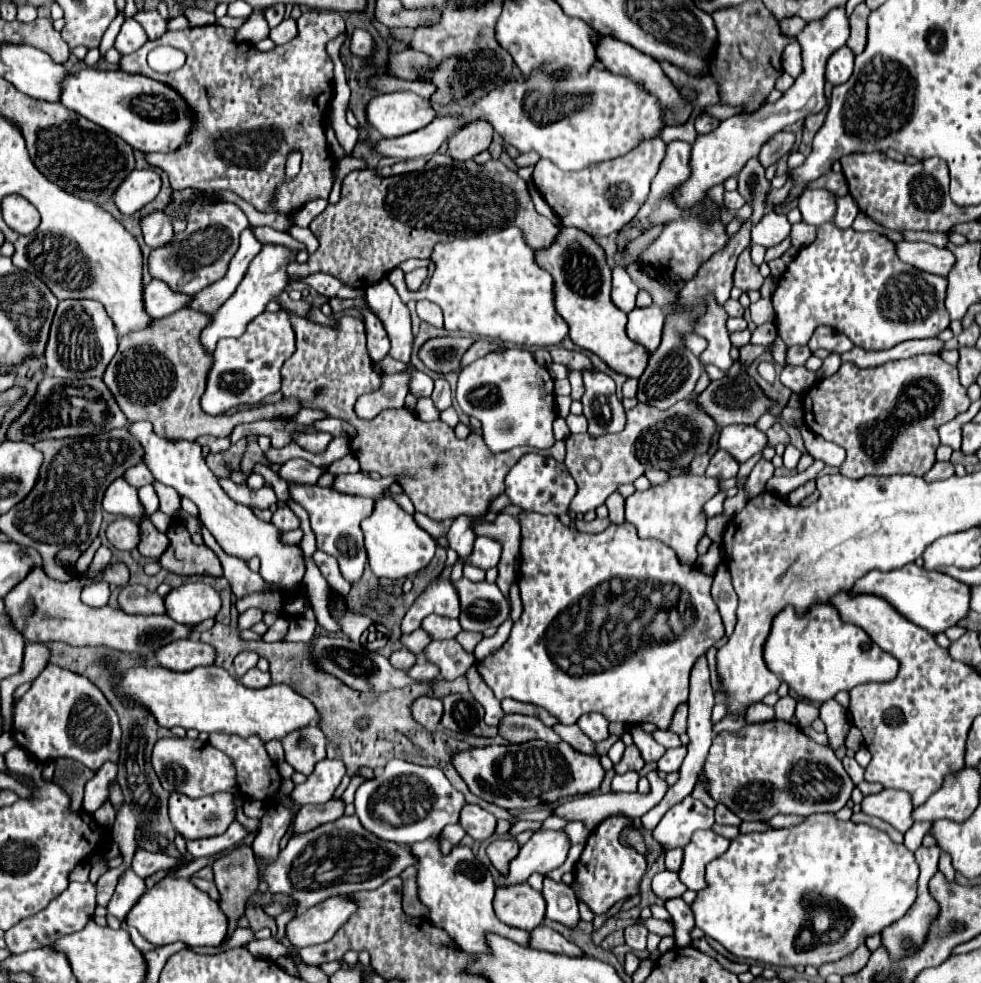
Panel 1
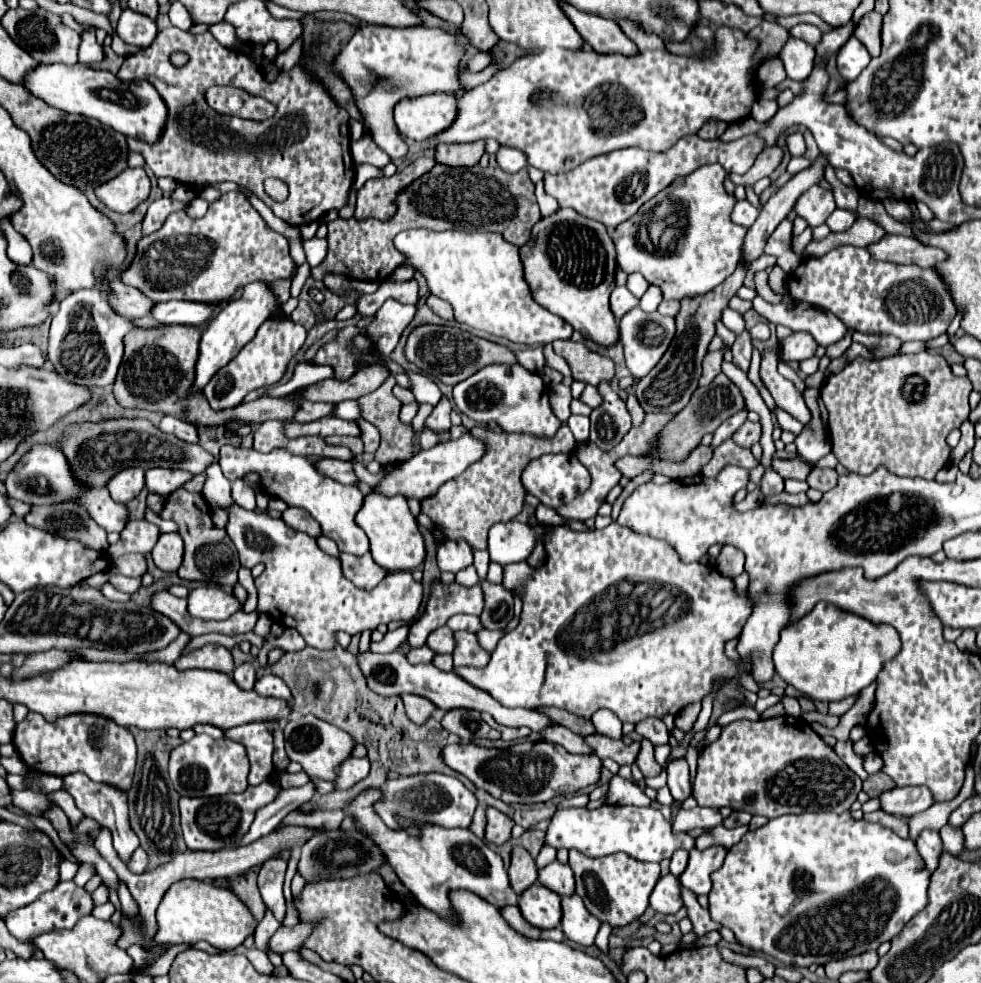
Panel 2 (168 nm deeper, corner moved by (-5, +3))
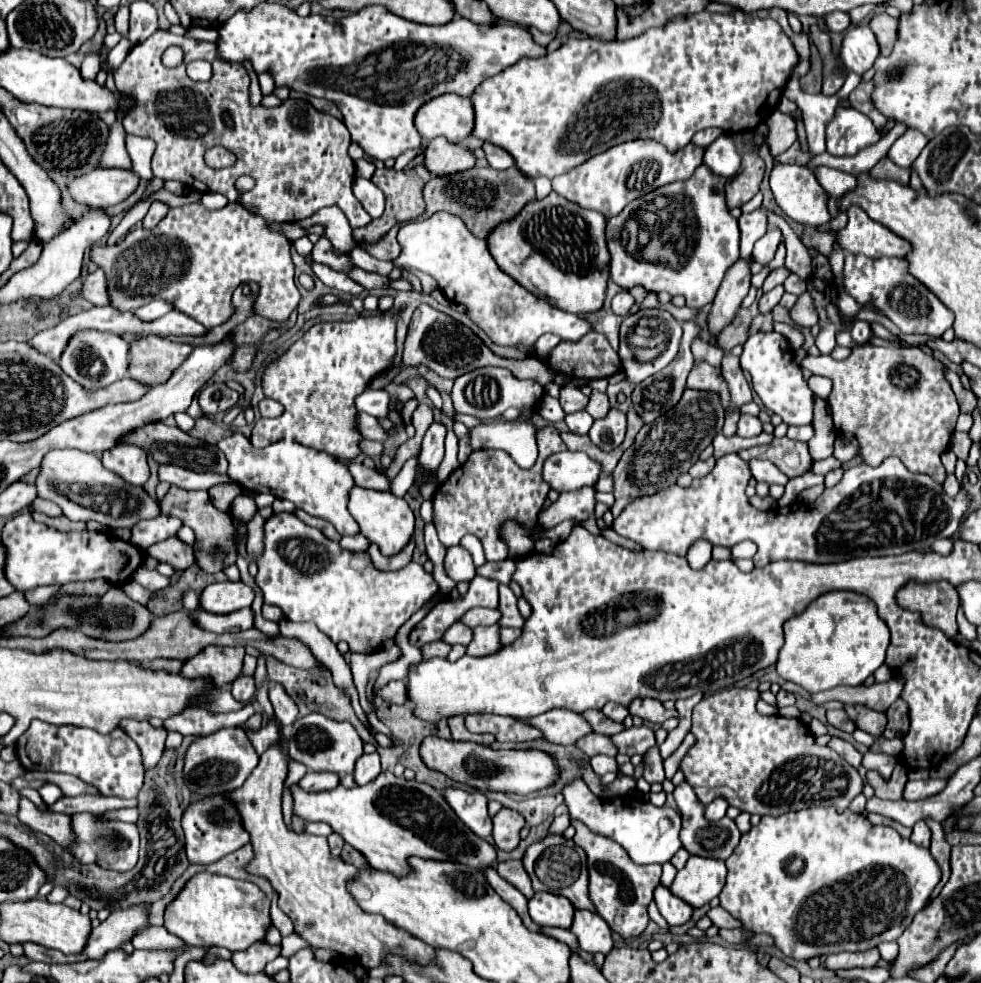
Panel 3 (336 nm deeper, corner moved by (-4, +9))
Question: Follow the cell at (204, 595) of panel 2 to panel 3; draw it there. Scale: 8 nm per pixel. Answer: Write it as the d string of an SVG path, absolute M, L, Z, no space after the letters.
M243 582L209 584L199 596L201 608L213 614L229 614L241 608L249 608L253 602L253 590Z

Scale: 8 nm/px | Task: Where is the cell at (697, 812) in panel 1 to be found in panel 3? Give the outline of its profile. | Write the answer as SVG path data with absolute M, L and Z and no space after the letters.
M715 798L707 808L705 808L705 818L707 820L719 820L719 818L723 818L725 816L725 812L727 812L727 802L725 802L725 798Z

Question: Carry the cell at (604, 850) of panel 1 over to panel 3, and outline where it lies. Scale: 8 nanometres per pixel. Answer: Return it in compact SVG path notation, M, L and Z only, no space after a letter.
M575 822L575 836L573 842L581 846L587 854L587 872L589 872L589 898L599 914L603 914L603 920L609 924L609 928L623 938L639 936L649 922L647 906L653 900L653 890L659 884L661 878L661 864L645 864L639 866L627 858L627 852L609 838L599 838L597 834L591 834L585 826L579 826Z

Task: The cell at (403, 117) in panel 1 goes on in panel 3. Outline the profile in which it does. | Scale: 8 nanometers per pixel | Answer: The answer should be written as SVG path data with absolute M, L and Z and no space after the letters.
M441 94L425 102L415 114L415 128L425 140L445 136L451 142L463 142L471 134L471 100L457 94Z

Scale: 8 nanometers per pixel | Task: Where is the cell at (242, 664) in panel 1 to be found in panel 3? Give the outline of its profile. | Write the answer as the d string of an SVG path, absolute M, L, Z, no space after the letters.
M239 674L239 676L231 682L231 692L233 692L235 700L239 700L239 702L253 698L255 690L257 690L257 688L255 688L255 676Z

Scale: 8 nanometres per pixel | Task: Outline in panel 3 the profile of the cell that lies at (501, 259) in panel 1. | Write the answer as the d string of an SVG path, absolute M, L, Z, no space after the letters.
M437 212L427 220L413 220L399 228L397 234L401 254L393 260L397 270L425 272L437 280L439 290L455 304L465 306L465 314L479 326L495 344L503 346L533 346L539 336L551 332L563 340L579 340L591 330L589 322L577 314L551 308L549 302L539 300L509 274L505 274L493 260L487 242L475 238L463 220L447 212Z

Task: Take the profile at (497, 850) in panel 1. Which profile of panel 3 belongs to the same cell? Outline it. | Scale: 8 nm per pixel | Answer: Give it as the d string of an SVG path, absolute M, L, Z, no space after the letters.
M507 860L497 864L497 872L501 878L505 878L509 884L513 884L525 898L533 896L533 888L531 888L531 878L523 868L521 860Z

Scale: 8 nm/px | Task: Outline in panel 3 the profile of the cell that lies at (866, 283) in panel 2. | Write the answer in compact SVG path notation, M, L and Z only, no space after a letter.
M845 254L843 288L861 308L873 306L903 334L941 336L955 320L951 310L909 272L907 258L867 258L861 254Z

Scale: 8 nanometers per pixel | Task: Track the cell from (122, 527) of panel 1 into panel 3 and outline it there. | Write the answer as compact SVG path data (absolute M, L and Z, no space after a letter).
M157 516L157 518L149 518L149 520L139 520L131 528L129 542L133 546L137 546L139 550L147 550L155 542L175 536L179 526L181 526L179 518L171 518L171 516Z

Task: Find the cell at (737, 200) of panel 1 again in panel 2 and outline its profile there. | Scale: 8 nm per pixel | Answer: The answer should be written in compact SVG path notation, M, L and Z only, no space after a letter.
M742 200L734 206L734 212L732 212L732 222L734 224L750 228L756 218L758 218L758 210L748 200Z

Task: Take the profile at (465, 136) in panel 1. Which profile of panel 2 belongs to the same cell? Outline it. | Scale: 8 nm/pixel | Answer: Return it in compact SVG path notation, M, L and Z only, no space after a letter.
M484 142L472 144L436 144L436 162L444 166L476 166L484 154Z

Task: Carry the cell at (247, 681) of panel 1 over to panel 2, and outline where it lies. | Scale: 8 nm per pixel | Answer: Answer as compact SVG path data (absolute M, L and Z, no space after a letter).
M264 674L264 678L260 678L254 686L254 690L262 696L274 696L274 698L282 698L288 704L292 704L292 694L288 690L288 686L284 684L284 680L280 680L274 674Z

